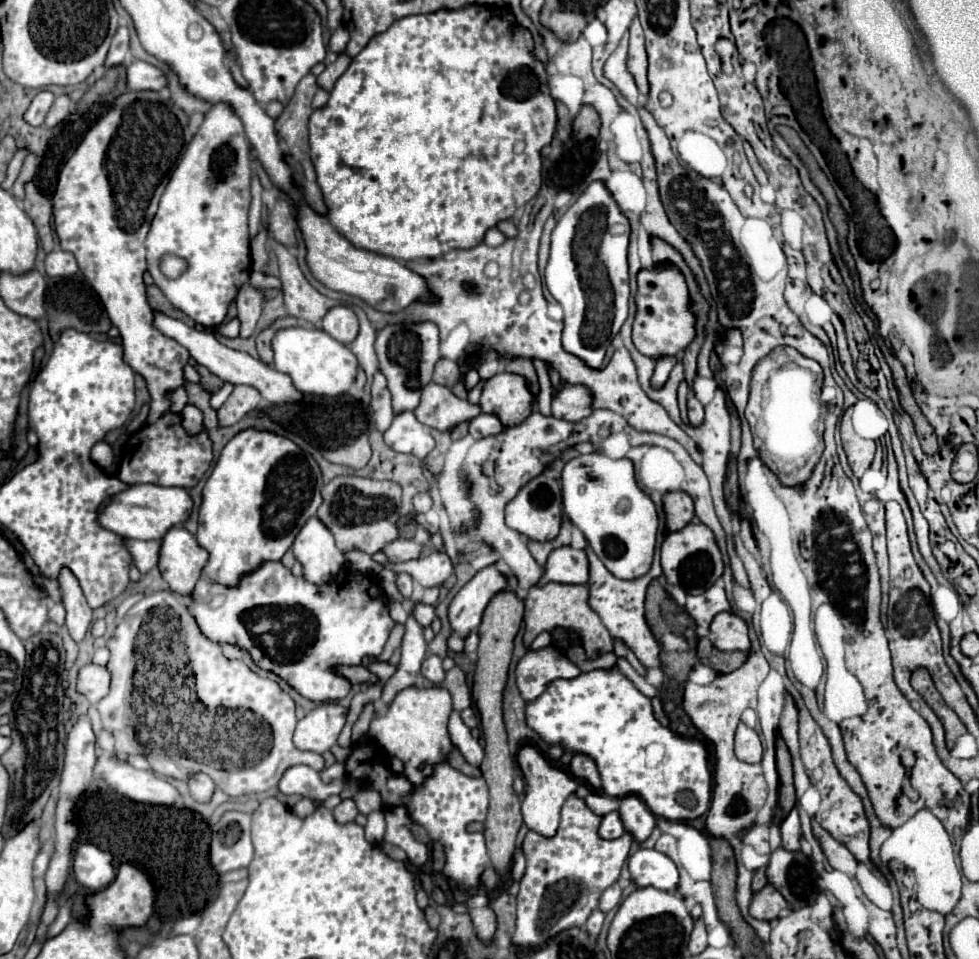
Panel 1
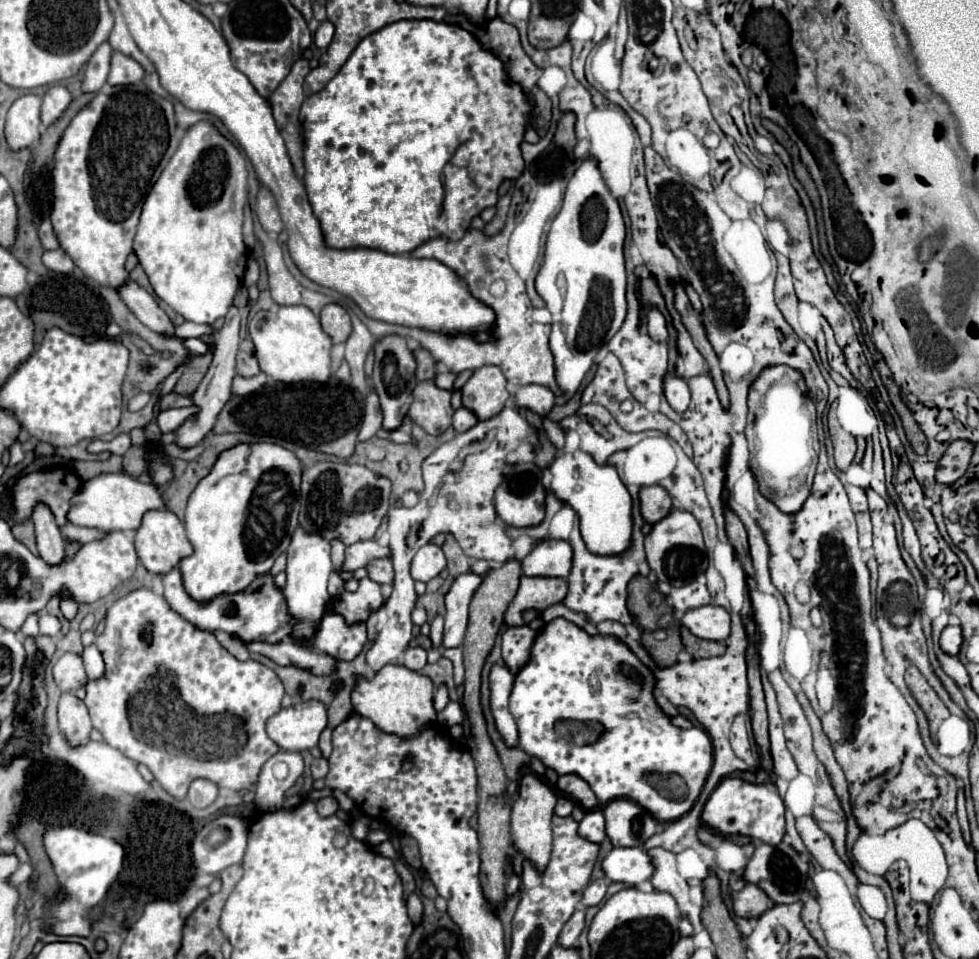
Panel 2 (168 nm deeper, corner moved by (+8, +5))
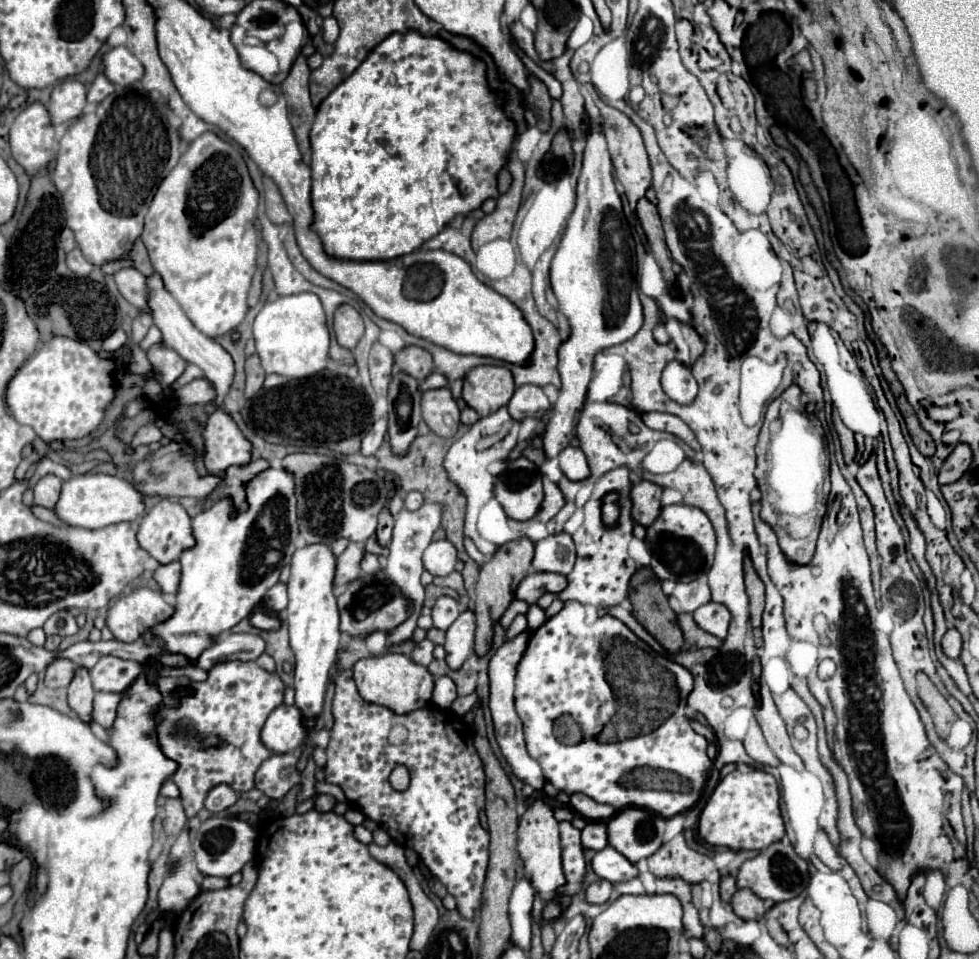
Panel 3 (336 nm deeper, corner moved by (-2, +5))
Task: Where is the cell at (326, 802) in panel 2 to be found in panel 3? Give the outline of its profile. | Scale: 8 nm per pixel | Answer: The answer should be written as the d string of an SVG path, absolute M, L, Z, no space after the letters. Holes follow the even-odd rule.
M317 795L315 797L315 809L319 811L319 813L327 813L327 811L331 811L335 807L335 799L333 797L329 797L329 795Z

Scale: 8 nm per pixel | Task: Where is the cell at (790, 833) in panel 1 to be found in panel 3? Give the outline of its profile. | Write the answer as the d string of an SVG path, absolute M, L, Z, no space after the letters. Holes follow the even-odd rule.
M739 765L733 773L719 781L709 797L699 815L697 835L709 845L727 847L731 851L763 851L767 845L781 841L785 835L785 825L779 811L779 787L775 777L763 769Z

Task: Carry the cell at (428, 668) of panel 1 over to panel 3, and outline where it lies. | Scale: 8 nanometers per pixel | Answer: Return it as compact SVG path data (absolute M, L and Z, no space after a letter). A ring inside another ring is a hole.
M423 639L421 643L415 645L415 649L411 653L411 659L415 663L419 663L419 665L429 665L433 661L433 647L435 645L429 639Z

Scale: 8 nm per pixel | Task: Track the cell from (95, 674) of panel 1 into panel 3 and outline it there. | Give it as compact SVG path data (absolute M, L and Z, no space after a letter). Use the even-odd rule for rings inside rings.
M57 659L55 663L51 663L47 667L47 673L45 673L45 685L51 687L51 689L57 689L57 687L67 687L71 683L71 673L75 673L75 665L67 659Z

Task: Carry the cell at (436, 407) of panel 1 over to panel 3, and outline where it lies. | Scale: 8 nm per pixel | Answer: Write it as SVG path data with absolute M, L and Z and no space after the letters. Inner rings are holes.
M447 387L425 391L421 397L423 421L439 437L453 437L459 427L459 407Z

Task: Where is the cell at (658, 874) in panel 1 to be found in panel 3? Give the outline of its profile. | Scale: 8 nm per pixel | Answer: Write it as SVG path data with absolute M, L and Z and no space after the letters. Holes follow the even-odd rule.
M605 847L595 853L595 857L591 859L591 869L599 879L605 879L609 883L629 881L639 875L637 865L631 865L619 851L611 847Z

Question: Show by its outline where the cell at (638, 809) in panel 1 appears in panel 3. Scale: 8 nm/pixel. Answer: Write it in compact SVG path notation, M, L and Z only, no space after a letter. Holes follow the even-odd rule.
M623 809L605 823L607 841L631 863L651 857L663 843L665 819L649 809Z

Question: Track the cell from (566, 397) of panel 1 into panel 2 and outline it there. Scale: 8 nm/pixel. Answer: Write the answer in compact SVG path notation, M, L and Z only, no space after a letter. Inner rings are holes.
M525 385L515 393L517 407L529 407L539 415L547 415L555 407L555 395L543 385Z

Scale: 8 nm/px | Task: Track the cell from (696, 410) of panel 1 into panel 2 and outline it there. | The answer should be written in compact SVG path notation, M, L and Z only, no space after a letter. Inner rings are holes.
M667 375L665 377L665 397L669 401L669 405L677 411L683 413L689 407L689 387L687 381L675 375Z

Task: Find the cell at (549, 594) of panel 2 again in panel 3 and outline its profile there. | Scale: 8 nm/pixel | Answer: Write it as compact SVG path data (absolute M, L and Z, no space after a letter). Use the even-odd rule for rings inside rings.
M529 571L527 577L517 585L515 589L515 597L523 599L527 603L537 603L537 599L551 591L551 593L559 593L561 589L565 589L567 579L563 575L557 573L537 573L537 571Z

